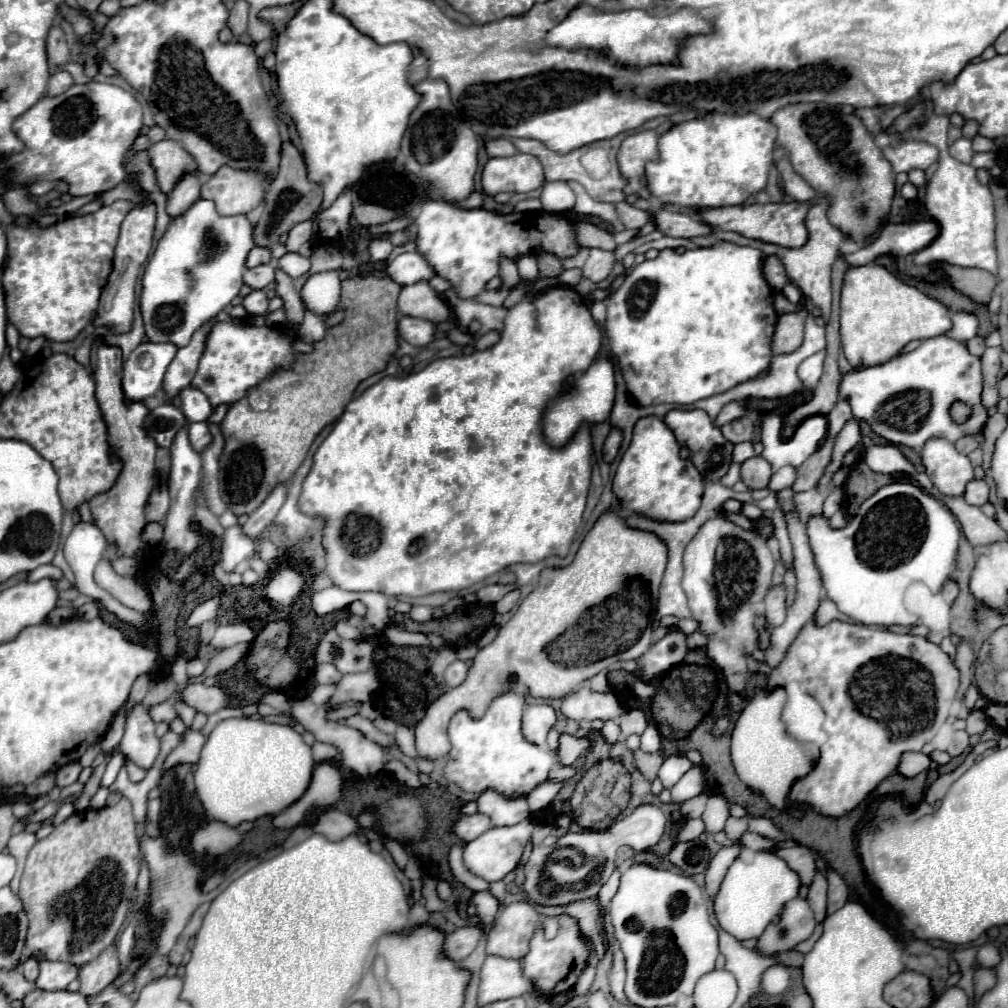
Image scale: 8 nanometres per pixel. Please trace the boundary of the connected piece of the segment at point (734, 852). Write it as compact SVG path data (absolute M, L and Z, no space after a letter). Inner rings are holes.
M734 844L734 846L730 846L730 848L722 848L722 850L712 858L712 862L710 862L708 870L706 870L706 894L708 894L710 898L714 898L714 896L718 894L718 888L720 888L724 876L726 876L726 870L728 870L728 866L738 858L740 850L742 850L740 844Z

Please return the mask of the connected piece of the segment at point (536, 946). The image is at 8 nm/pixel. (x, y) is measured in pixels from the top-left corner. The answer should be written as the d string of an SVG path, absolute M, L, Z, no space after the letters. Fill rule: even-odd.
M560 916L560 932L554 940L546 940L542 928L536 930L536 936L530 942L530 952L522 960L524 976L536 988L544 990L546 994L556 994L556 992L570 990L576 984L578 976L582 974L590 952L592 952L592 944L586 938L582 938L582 934L578 930L578 922L570 916Z

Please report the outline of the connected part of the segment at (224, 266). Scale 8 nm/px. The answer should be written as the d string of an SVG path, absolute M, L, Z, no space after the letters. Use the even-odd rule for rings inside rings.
M198 200L180 218L174 218L170 226L166 228L164 236L160 238L142 276L140 310L142 310L148 340L156 344L172 342L178 348L186 346L192 334L200 326L214 320L232 302L232 298L238 296L244 284L242 282L242 274L246 270L244 262L252 248L254 248L252 224L248 222L248 218L246 216L228 216L228 218L220 216L216 212L216 206L210 200Z

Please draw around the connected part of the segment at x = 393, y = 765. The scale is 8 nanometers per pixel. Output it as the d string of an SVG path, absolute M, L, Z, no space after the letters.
M390 758L390 760L386 760L386 764L384 764L384 770L388 770L388 772L392 772L394 776L396 776L396 780L400 782L400 784L404 784L404 786L408 786L408 788L420 788L422 786L422 782L420 782L420 778L412 772L412 770L408 770L400 760L396 760L396 758Z

